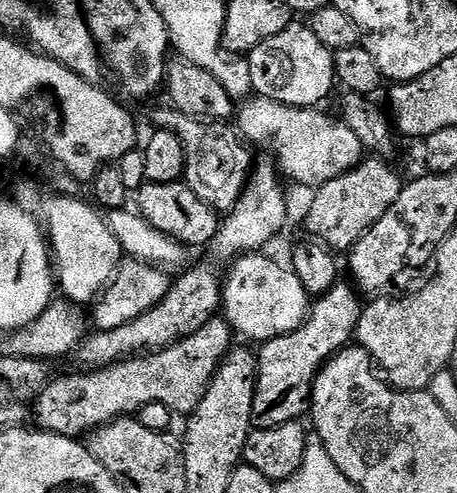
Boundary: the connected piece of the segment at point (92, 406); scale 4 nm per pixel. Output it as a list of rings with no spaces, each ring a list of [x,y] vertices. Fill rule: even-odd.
[[[212,318],[190,336],[157,352],[130,356],[128,360],[118,360],[104,368],[78,370],[68,376],[59,376],[56,380],[55,377],[48,379],[43,391],[33,401],[34,423],[42,431],[58,436],[83,438],[83,435],[86,437],[113,420],[138,413],[140,408],[149,406],[149,402],[169,406],[172,414],[194,412],[201,398],[205,398],[205,390],[219,369],[223,355],[233,347],[232,325],[219,319]]]

